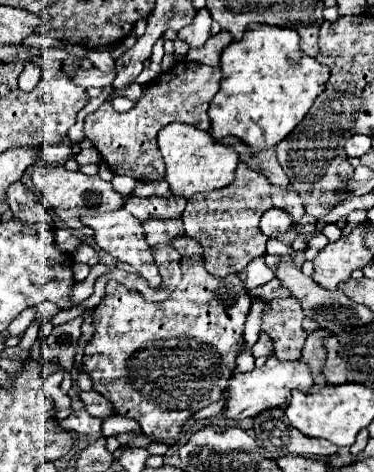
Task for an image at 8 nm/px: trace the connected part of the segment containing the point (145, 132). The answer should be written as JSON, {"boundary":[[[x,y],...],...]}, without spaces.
{"boundary":[[[179,61],[169,73],[153,81],[147,93],[127,113],[117,113],[109,103],[103,103],[95,113],[85,117],[85,137],[93,141],[95,149],[107,161],[109,169],[117,175],[129,175],[137,181],[161,181],[165,179],[165,163],[157,149],[157,133],[173,121],[189,123],[209,131],[211,123],[207,107],[213,95],[219,91],[221,71],[219,67],[207,67],[201,63]]]}

